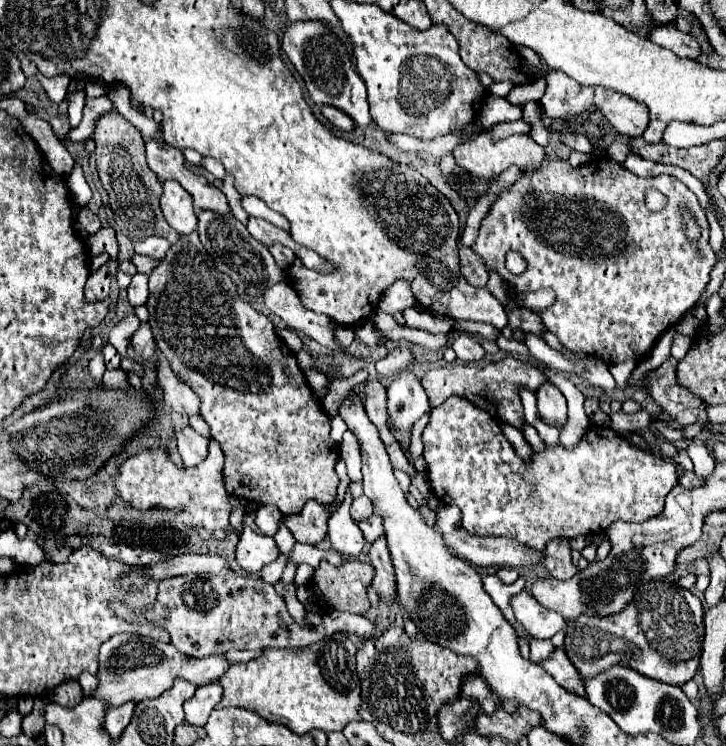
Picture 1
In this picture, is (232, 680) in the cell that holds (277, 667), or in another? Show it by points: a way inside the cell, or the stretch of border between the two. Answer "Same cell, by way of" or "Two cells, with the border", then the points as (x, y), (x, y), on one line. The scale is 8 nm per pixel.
Same cell, by way of (266, 673)

